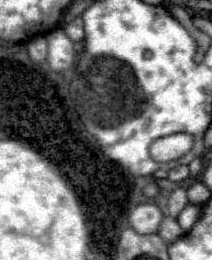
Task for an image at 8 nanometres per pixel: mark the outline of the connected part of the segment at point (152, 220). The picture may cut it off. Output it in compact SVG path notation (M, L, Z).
M140 203L136 205L130 215L128 215L128 225L140 233L140 235L148 235L148 233L156 233L158 225L162 221L162 209L156 203Z

